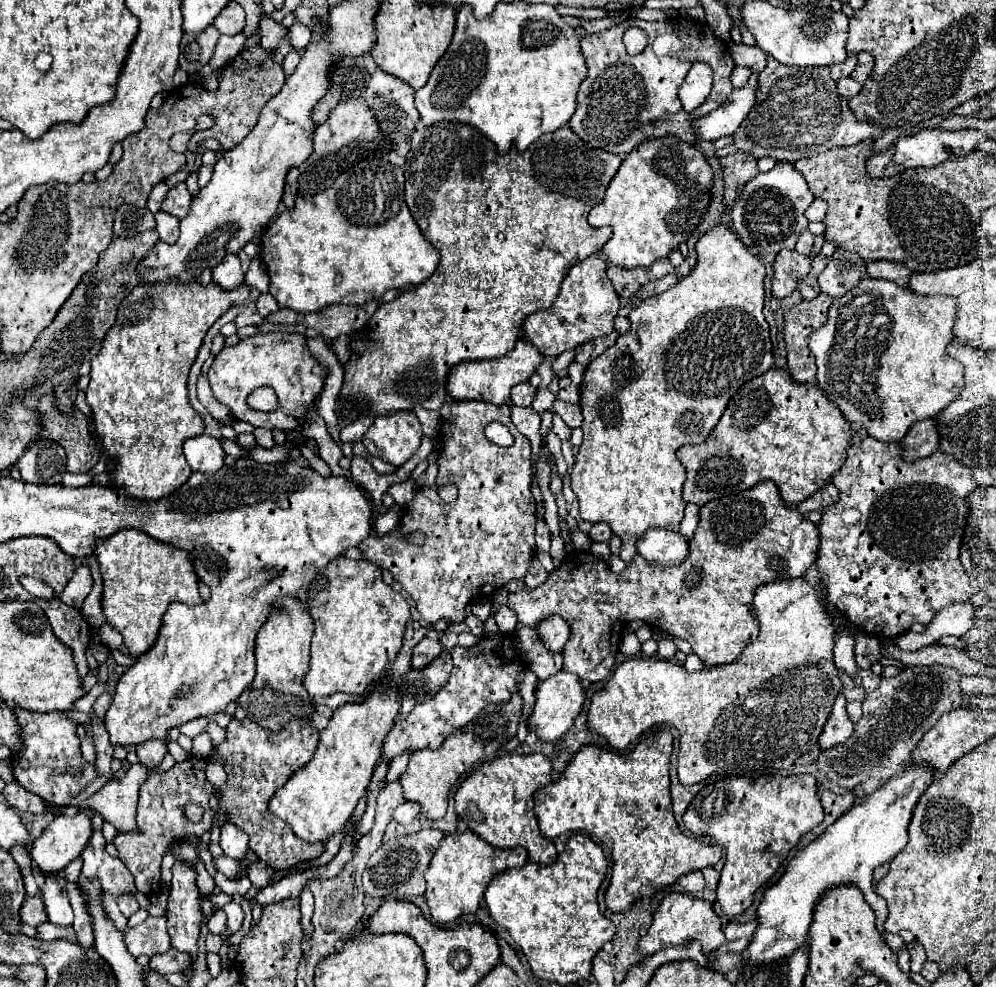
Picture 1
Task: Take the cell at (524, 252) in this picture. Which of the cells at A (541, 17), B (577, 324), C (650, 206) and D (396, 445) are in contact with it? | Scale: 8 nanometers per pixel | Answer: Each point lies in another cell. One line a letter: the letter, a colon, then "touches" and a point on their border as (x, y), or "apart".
A: touches (490, 138)
B: touches (557, 295)
C: touches (599, 203)
D: touches (393, 412)

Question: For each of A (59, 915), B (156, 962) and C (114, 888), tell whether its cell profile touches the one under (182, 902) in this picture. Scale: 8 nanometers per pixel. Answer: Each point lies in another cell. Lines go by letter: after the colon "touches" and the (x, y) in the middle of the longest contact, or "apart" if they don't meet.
A: apart
B: touches (182, 952)
C: apart

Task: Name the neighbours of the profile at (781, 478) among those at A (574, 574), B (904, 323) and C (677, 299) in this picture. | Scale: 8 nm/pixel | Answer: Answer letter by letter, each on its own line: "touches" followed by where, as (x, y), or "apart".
A: touches (750, 488)
B: touches (835, 404)
C: touches (709, 433)

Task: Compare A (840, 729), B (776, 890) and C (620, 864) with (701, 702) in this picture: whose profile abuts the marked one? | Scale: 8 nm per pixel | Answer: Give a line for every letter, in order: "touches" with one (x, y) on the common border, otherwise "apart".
A: touches (828, 717)
B: apart
C: touches (621, 749)

